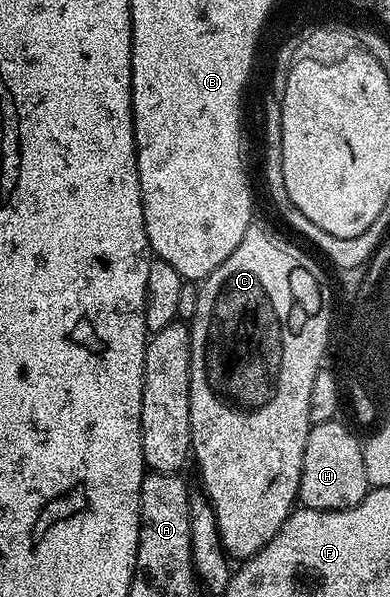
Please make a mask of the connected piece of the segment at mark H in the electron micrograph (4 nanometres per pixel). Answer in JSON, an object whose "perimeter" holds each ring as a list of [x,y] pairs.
{"perimeter":[[[340,421],[317,423],[305,441],[298,502],[318,511],[344,511],[360,503],[369,490],[365,477],[363,443]]]}

